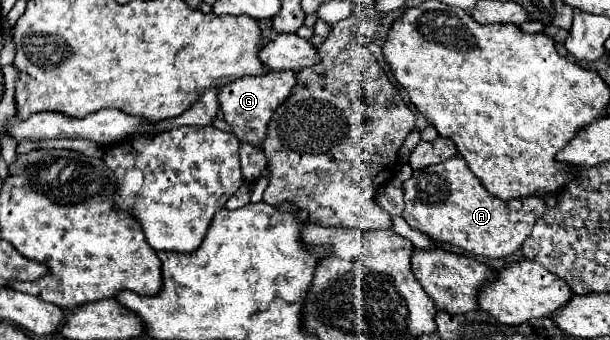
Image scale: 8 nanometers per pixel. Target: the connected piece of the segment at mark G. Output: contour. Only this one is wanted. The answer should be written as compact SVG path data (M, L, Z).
M273 70L261 76L243 76L223 86L217 94L217 102L219 102L219 108L223 110L225 122L233 128L233 134L241 142L249 142L261 148L263 138L267 136L267 122L271 120L277 106L291 94L293 86L295 86L295 72L275 72Z

